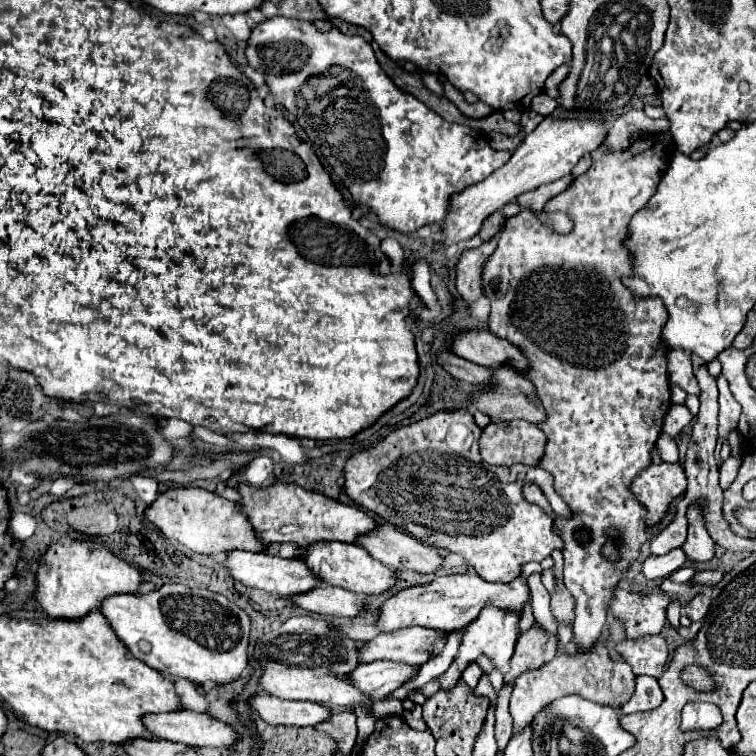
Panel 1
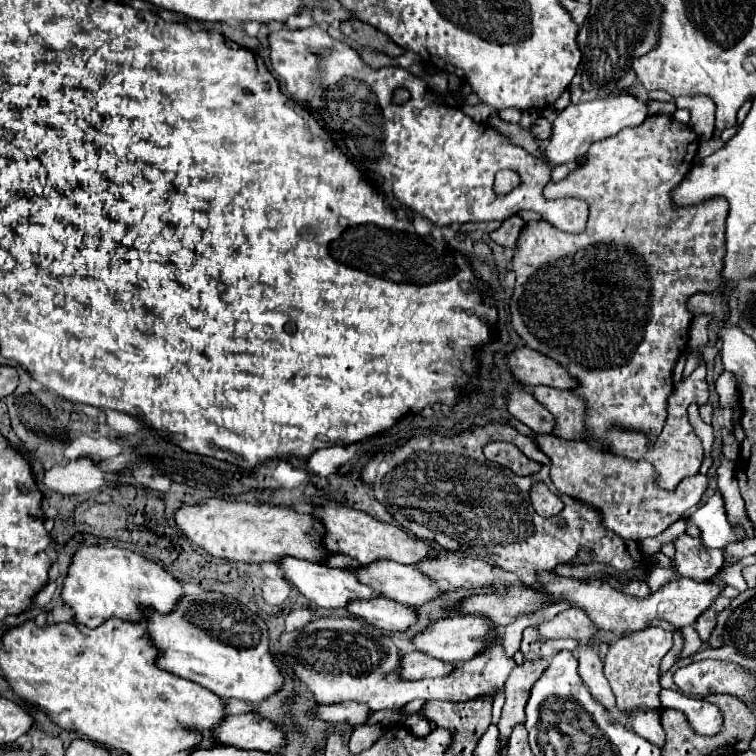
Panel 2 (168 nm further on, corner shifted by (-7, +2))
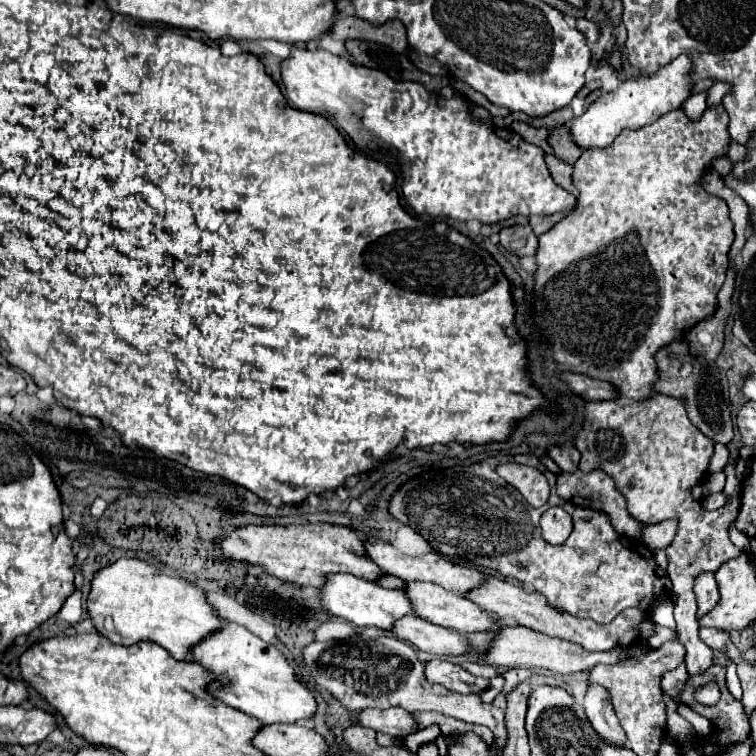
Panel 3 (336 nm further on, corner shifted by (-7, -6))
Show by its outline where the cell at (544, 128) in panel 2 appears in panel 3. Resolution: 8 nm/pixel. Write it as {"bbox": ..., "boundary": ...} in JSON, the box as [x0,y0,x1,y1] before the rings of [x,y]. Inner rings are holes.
{"bbox":[548,125,582,165],"boundary":[[[566,125],[552,129],[548,141],[550,141],[552,149],[554,149],[554,155],[558,159],[564,159],[566,163],[572,163],[574,165],[576,159],[582,155],[582,149],[574,143],[572,133],[570,133],[570,129]]]}

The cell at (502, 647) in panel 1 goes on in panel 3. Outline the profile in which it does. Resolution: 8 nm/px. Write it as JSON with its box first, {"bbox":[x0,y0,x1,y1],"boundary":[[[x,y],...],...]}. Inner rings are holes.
{"bbox":[304,635,508,749],"boundary":[[[394,635],[380,637],[354,637],[348,641],[322,643],[314,641],[304,649],[304,663],[316,683],[328,689],[350,711],[362,711],[368,707],[388,709],[404,707],[406,711],[436,711],[446,717],[454,717],[474,725],[486,725],[494,733],[494,743],[502,749],[508,743],[508,731],[504,725],[504,711],[494,705],[484,705],[480,695],[460,695],[448,691],[442,685],[428,683],[420,677],[420,659],[416,651],[396,639]]]}

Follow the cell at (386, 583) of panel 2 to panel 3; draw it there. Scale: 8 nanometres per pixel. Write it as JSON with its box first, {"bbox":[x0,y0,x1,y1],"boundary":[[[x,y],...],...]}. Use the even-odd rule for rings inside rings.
{"bbox":[406,583,498,633],"boundary":[[[408,583],[406,589],[408,599],[412,599],[412,607],[416,607],[416,611],[420,611],[420,617],[440,625],[440,627],[448,627],[454,629],[458,633],[480,633],[480,631],[490,631],[492,625],[498,623],[498,617],[480,609],[478,605],[474,605],[470,599],[466,599],[464,595],[456,595],[454,591],[444,591],[442,587],[436,587],[432,583]]]}

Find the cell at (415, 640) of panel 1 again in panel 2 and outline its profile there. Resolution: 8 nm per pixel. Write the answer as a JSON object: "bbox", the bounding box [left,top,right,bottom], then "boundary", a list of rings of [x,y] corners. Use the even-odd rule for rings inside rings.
{"bbox":[412,615,496,663],"boundary":[[[478,615],[446,617],[446,619],[432,621],[424,631],[416,633],[412,637],[412,645],[416,651],[422,651],[426,655],[432,655],[432,657],[448,661],[448,663],[456,663],[456,661],[464,661],[464,659],[470,659],[472,655],[476,655],[476,651],[480,651],[480,635],[488,635],[488,631],[492,631],[492,629],[496,629],[496,627],[492,623],[488,623],[488,619],[478,617]]]}

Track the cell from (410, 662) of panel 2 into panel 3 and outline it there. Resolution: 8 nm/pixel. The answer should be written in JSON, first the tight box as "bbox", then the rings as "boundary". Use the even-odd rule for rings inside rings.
{"bbox":[426,659,490,693],"boundary":[[[432,659],[426,663],[426,675],[430,683],[440,683],[456,693],[482,693],[490,689],[490,681],[484,677],[474,677],[460,665],[452,665],[442,659]]]}

